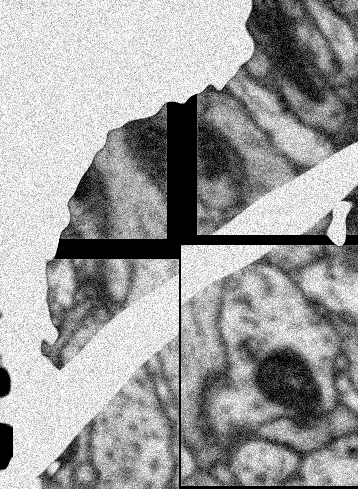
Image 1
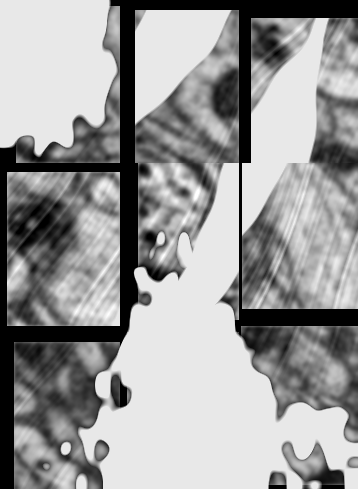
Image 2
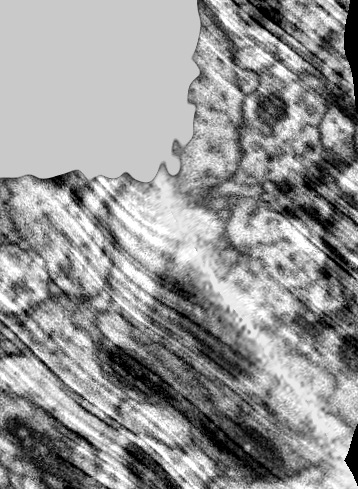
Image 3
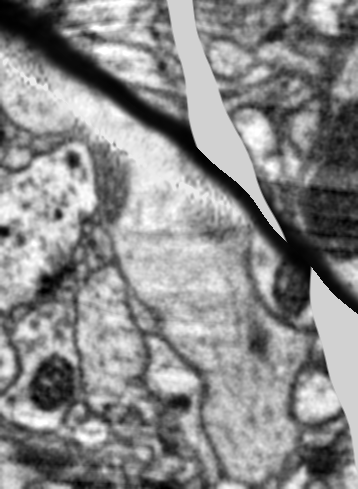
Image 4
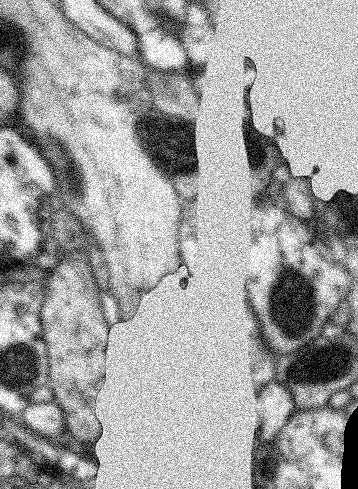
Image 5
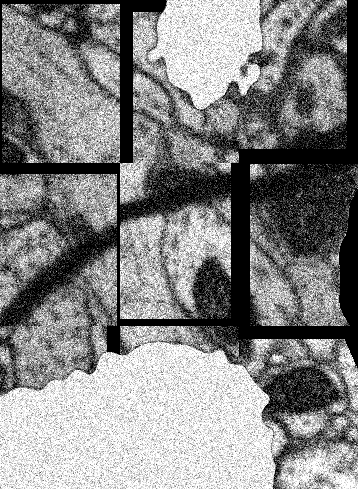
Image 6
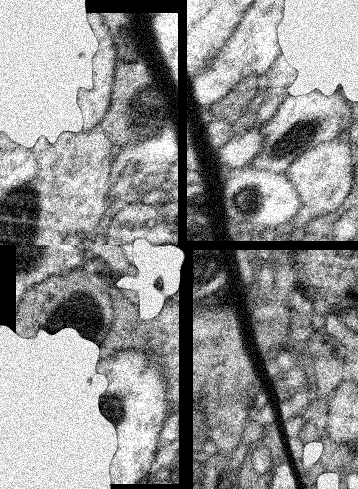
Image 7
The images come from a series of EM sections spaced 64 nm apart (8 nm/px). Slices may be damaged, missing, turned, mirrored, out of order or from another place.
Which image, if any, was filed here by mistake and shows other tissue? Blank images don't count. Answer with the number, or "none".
7

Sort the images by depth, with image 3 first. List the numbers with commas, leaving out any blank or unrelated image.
3, 1, 2, 5, 6, 4

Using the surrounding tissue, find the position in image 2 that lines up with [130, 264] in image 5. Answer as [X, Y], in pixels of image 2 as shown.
[317, 279]

